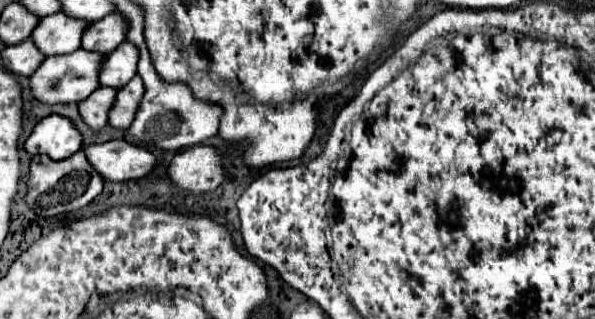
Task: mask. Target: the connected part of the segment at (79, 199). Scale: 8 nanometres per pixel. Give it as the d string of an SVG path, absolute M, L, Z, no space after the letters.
M77 151L73 157L63 161L53 161L47 155L37 155L31 157L29 163L25 203L39 217L51 219L89 205L101 193L101 189L103 189L103 179L99 179L99 175L91 171L91 165L87 163L87 159L83 159L81 151Z

